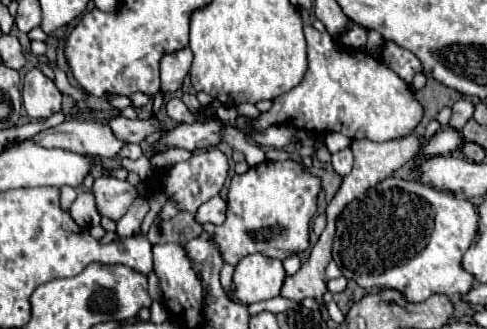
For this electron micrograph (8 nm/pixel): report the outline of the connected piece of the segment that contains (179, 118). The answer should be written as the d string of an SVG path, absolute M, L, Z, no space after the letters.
M173 96L173 98L169 98L167 102L165 102L165 112L169 114L169 118L173 118L175 122L197 122L197 120L207 120L207 118L195 118L189 110L187 110L187 106L181 102L181 98L177 98L177 96Z

